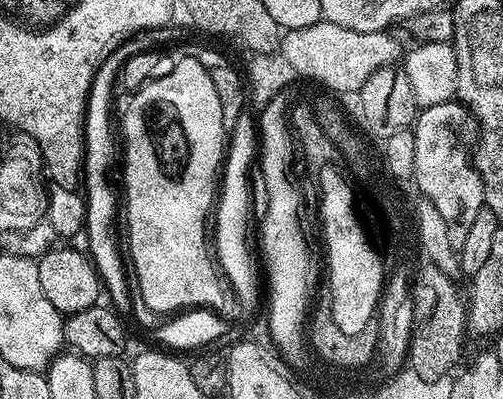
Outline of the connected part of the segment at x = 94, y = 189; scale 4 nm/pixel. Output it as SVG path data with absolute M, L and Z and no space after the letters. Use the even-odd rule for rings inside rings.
M168 24L156 29L142 30L132 34L130 38L111 50L110 56L99 66L94 74L93 84L87 94L87 110L84 114L84 173L83 195L86 201L86 220L84 222L84 235L87 238L88 255L92 265L98 270L104 287L112 296L119 298L123 294L123 262L117 252L113 224L115 222L115 194L109 184L109 170L113 160L117 158L117 146L113 144L111 134L111 98L113 84L121 66L130 60L137 52L151 49L156 43L167 44L177 42L184 38L186 29L179 24Z

